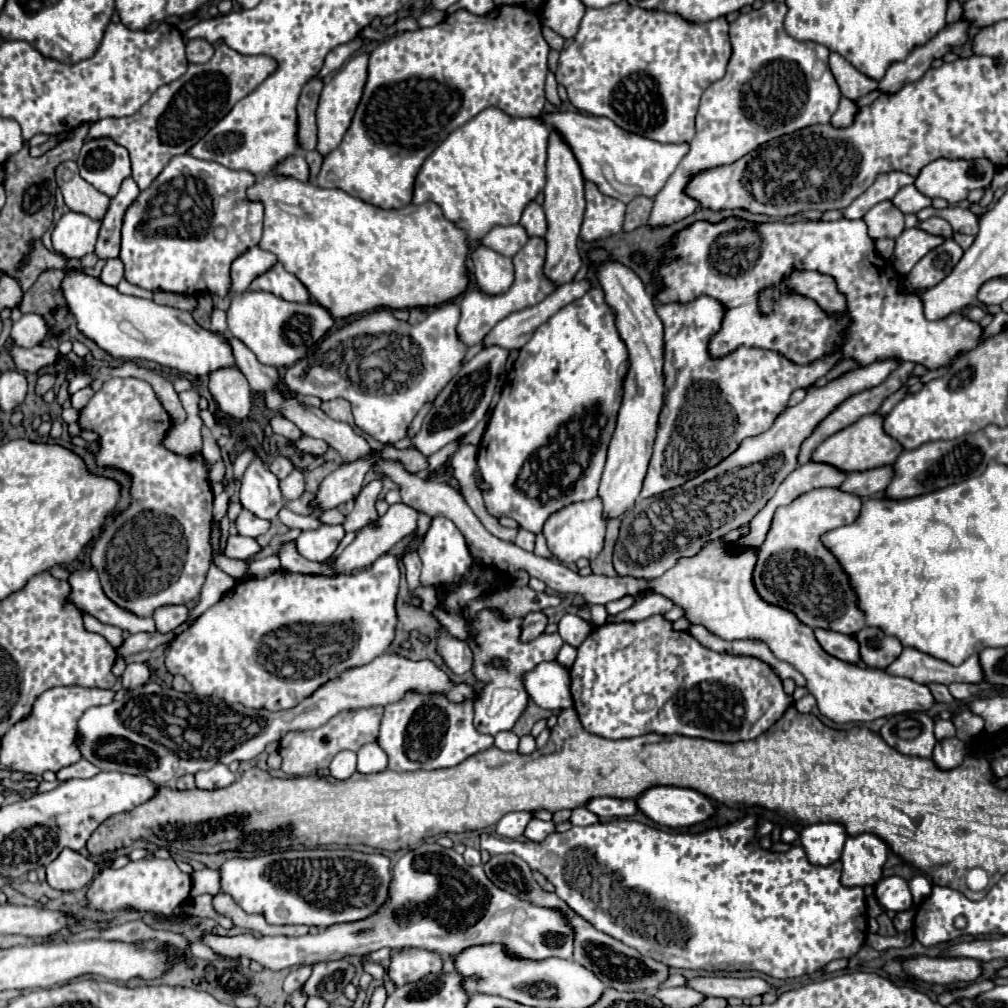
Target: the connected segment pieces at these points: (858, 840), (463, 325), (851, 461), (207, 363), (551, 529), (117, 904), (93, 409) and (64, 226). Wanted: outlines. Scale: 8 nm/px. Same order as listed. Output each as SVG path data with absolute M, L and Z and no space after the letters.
M874 834L850 836L844 844L842 886L874 886L882 878L888 846Z
M530 238L528 244L512 258L514 262L514 270L516 270L516 278L514 284L510 286L510 290L506 294L500 296L488 296L484 292L466 292L460 300L460 322L456 326L458 338L466 344L466 346L474 346L478 342L482 342L482 338L506 316L510 316L512 312L524 310L528 306L534 306L538 302L542 302L548 294L554 292L554 284L550 280L544 278L542 274L542 264L544 264L544 252L546 252L546 244L544 238Z
M870 414L870 416L862 416L852 426L826 438L812 452L810 460L830 464L830 466L838 468L840 472L848 474L848 472L864 472L864 470L872 470L872 468L890 466L890 464L894 464L894 460L898 458L900 452L902 452L902 446L882 430L882 418L878 414Z
M70 268L68 276L62 280L62 290L68 308L76 318L78 330L114 358L146 358L198 378L204 378L218 368L236 368L230 336L226 332L212 332L198 326L190 312L160 306L144 298L124 296L116 288L106 286L98 278L86 276L74 268Z
M596 496L594 500L568 504L566 508L562 508L562 512L554 512L554 516L550 516L550 520L546 520L542 534L548 542L550 552L560 562L568 564L568 562L576 562L578 558L594 560L604 548L606 526L608 526L608 520L602 514L602 500L598 500L598 496Z
M138 860L138 862L128 862L124 868L112 868L106 866L94 878L94 882L88 888L88 902L94 908L112 912L120 908L138 908L138 910L148 910L148 912L162 912L170 914L180 902L186 902L190 896L190 876L180 872L176 862L172 860Z
M140 378L106 380L102 390L98 390L82 410L80 426L82 430L94 430L100 434L102 444L96 458L100 466L120 468L132 476L130 506L104 528L90 554L90 562L100 576L102 590L114 604L134 612L136 616L152 616L160 606L186 604L194 600L204 586L212 558L210 524L214 496L202 458L178 456L162 446L160 440L170 428L170 416L154 396L152 386Z
M66 212L52 230L52 246L66 258L84 258L94 252L98 228L100 222L78 212Z

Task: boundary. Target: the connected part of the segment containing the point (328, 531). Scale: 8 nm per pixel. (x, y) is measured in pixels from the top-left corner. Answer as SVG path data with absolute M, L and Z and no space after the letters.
M322 526L318 530L304 530L298 538L298 554L308 560L324 562L336 550L338 542L344 538L342 526Z

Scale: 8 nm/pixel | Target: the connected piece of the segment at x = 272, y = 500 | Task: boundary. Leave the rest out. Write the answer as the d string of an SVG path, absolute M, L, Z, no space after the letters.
M258 458L252 460L242 476L240 502L246 510L264 520L276 520L278 512L286 504L278 488L278 478L268 472Z

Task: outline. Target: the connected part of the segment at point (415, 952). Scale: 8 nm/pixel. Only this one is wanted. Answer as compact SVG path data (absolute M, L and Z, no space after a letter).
M402 948L392 954L392 968L388 968L388 976L396 986L418 982L422 976L436 974L442 970L442 958L436 952L418 950L418 948Z

